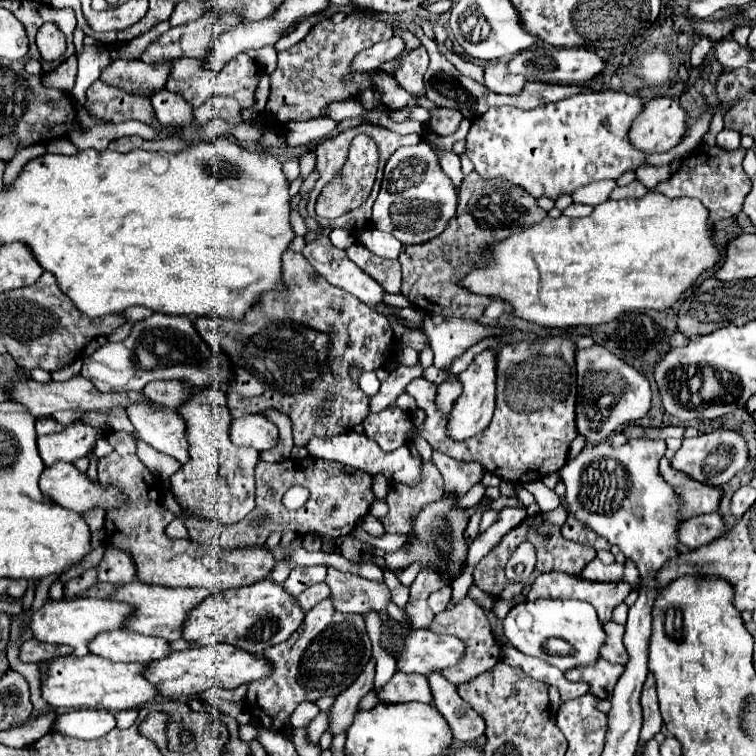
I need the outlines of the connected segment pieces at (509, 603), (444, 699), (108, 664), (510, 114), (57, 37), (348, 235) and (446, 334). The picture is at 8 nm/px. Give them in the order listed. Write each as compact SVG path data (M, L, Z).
M521 593L521 595L517 595L517 597L513 597L513 599L499 599L497 603L495 603L495 615L499 617L499 619L503 619L505 615L507 615L507 611L513 607L513 605L517 605L517 603L521 603L521 601L525 601L527 597Z
M439 671L429 675L429 687L433 691L433 705L447 719L453 737L463 743L473 743L485 733L485 721L469 707L459 695L453 683L449 683Z
M91 653L85 657L49 659L47 671L41 675L41 697L55 709L133 709L159 697L155 687L143 677L143 669L141 663L115 663Z
M591 91L571 95L557 103L541 105L529 111L517 107L489 107L481 117L473 119L471 129L467 133L467 149L465 155L475 165L475 171L483 179L507 179L529 191L535 199L541 195L549 199L557 199L563 193L573 193L577 187L589 185L599 179L619 179L625 171L641 167L645 161L645 153L637 151L629 143L629 127L633 119L641 113L643 101L639 97L631 97L623 91Z
M45 23L37 31L37 49L45 61L55 61L65 51L63 31L55 23Z
M333 229L333 231L329 233L329 239L331 239L331 243L333 243L335 247L339 247L339 249L351 247L351 245L355 243L355 235L353 235L351 231L347 231L347 229Z
M425 315L421 329L431 341L437 369L449 367L453 359L461 355L467 347L493 335L491 327L483 327L469 319L455 319L441 315Z

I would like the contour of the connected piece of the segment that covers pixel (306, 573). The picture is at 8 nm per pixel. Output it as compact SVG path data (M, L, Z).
M313 565L313 567L297 567L291 571L289 579L283 583L285 591L289 591L289 595L297 597L301 595L301 591L305 591L307 587L321 583L327 575L327 567L325 565Z

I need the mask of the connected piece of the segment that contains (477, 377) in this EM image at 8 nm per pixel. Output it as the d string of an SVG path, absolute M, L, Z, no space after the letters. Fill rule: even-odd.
M489 349L479 353L473 359L473 363L469 365L469 369L459 375L459 381L463 385L463 393L457 399L457 403L453 405L453 411L449 413L447 435L451 439L469 439L469 437L481 433L493 417L493 407L495 407L495 353Z

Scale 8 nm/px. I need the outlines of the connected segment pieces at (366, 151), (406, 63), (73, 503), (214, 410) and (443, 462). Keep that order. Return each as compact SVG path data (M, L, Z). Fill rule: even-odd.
M357 135L351 143L351 151L349 151L349 157L347 157L347 163L345 167L341 169L341 175L337 179L333 179L319 195L317 199L317 205L315 205L315 211L319 217L339 217L355 207L359 207L371 193L371 187L373 187L373 181L375 181L375 173L377 173L377 159L379 159L379 153L377 153L377 147L375 143L365 137L365 135Z
M419 45L413 51L405 51L401 55L401 67L395 73L397 83L407 89L413 95L425 95L423 87L423 75L429 67L429 55L423 45Z
M55 463L53 467L45 469L39 481L39 487L45 497L53 503L85 513L93 507L101 509L115 509L125 503L125 497L115 487L103 487L87 479L85 473L77 471L73 463Z
M213 383L205 389L193 389L191 397L177 409L185 421L189 461L169 477L171 493L181 505L181 517L197 517L219 525L241 521L255 507L253 469L259 453L251 447L235 447L229 439L231 415L221 385Z
M433 451L433 463L445 479L445 495L461 497L483 477L481 463L461 463L439 451Z

